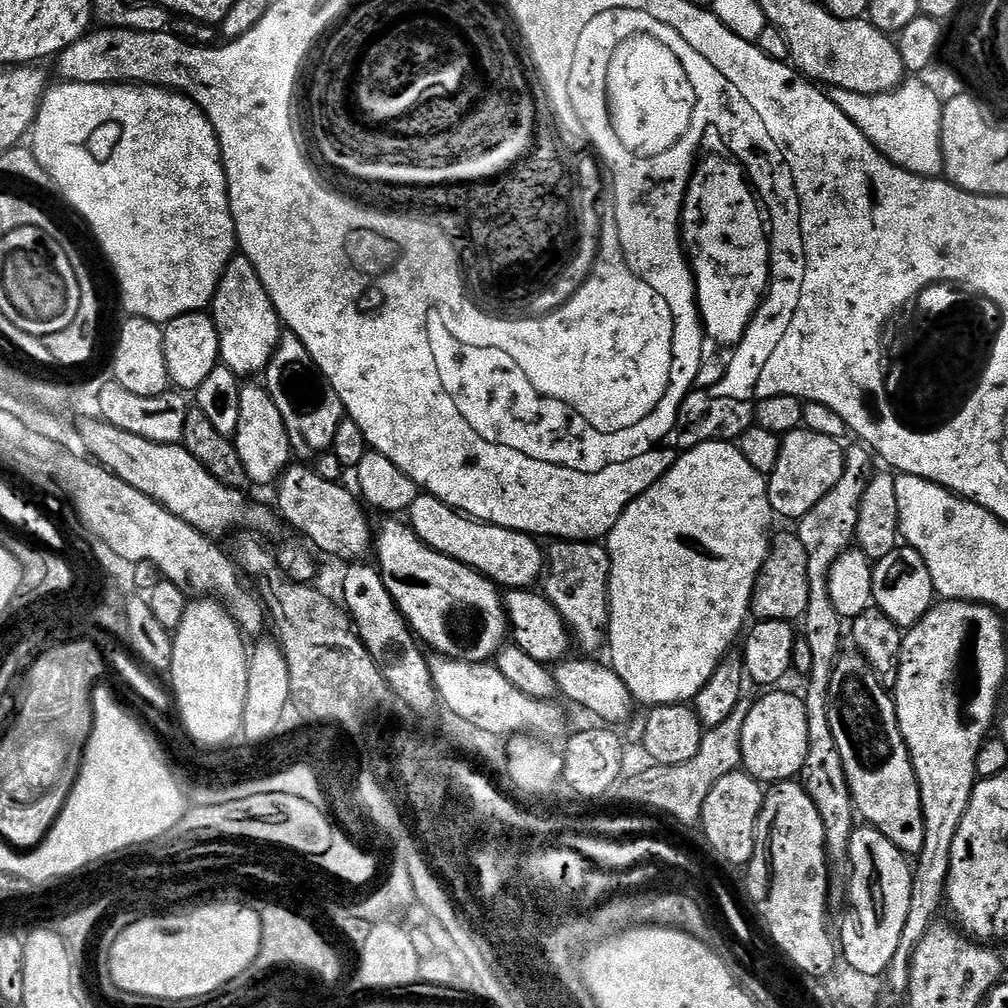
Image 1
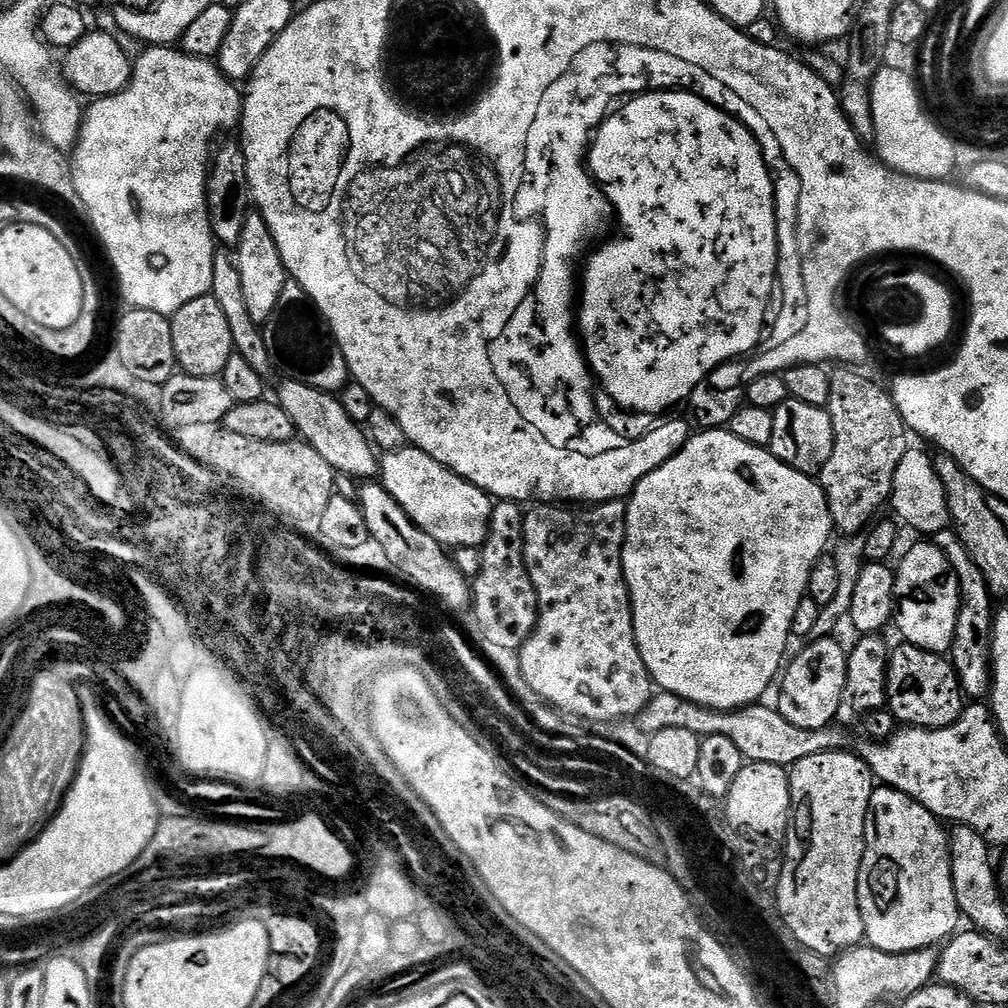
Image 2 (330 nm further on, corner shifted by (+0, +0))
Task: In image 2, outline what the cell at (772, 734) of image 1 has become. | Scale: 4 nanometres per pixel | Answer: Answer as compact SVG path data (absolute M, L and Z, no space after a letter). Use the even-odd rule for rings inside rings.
M836 638L812 640L790 663L783 669L780 684L780 704L778 711L794 726L802 726L806 730L827 728L836 720L836 711L842 702L842 694L846 690L848 677L848 652L836 641Z

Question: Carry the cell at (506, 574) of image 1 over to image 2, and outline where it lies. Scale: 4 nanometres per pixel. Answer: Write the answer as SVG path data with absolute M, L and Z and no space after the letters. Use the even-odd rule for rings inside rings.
M411 446L389 452L379 461L378 480L401 510L445 549L483 545L492 517L493 497L442 466L442 462L430 458L430 454Z

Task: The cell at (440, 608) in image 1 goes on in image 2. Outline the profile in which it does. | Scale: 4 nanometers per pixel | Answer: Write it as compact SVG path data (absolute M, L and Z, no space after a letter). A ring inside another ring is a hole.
M285 379L283 383L278 403L286 414L290 414L290 422L294 422L299 439L318 450L318 454L330 462L332 471L341 477L357 476L360 482L375 477L378 472L377 449L368 439L365 429L355 424L346 410L342 410L339 399L331 392L314 390L297 380Z

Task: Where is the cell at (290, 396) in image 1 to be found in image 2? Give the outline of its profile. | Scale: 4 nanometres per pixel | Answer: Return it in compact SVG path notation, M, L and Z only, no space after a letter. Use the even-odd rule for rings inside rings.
M289 279L282 290L282 298L278 298L278 306L274 314L270 314L268 323L263 325L266 338L266 350L270 350L275 371L281 377L297 380L314 390L339 393L348 387L350 373L348 363L332 337L332 331L320 311L314 306L310 294L298 286L298 282Z

